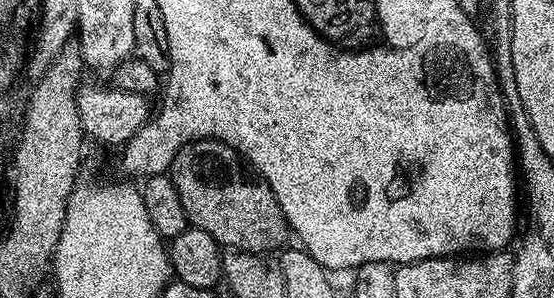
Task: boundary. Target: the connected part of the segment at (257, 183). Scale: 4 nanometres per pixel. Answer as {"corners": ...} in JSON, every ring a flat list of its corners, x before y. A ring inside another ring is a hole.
{"corners":[[212,138,189,142,179,147,174,154,168,173,179,192,179,200,183,200,183,208,190,223,207,232,222,248,233,252,268,255,273,252,269,250,277,252,286,245,285,237,291,234,289,221,283,216,283,208,279,208,279,200,275,200,275,192,271,192,265,179,254,173,243,161,242,155,227,144,214,142]]}

